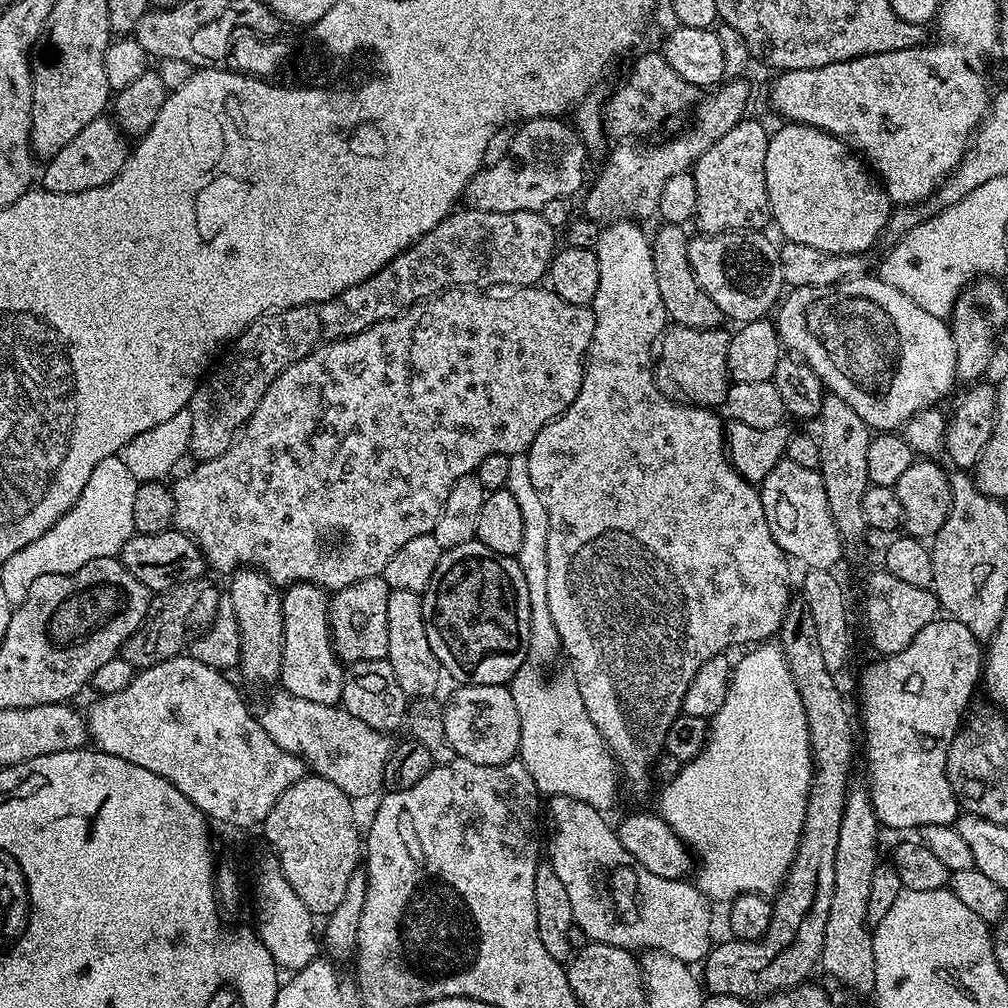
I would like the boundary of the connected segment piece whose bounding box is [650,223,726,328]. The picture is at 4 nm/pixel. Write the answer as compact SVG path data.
M661 223L659 227L656 236L654 232L651 237L650 243L652 245L652 261L654 262L654 278L658 282L658 290L662 294L662 302L668 311L669 321L672 324L681 324L691 328L721 327L726 320L722 310L718 310L718 306L714 306L714 302L710 302L710 294L706 294L706 290L702 290L702 286L698 286L698 282L694 278L694 270L690 266L690 258L688 257L689 233L684 233L685 229L678 224Z

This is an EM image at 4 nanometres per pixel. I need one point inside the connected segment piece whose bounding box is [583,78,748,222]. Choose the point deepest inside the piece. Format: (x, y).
(629, 186)

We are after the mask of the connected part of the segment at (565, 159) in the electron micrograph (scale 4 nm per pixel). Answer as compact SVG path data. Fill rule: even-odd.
M555 116L523 121L513 131L507 154L498 162L481 168L468 183L467 207L483 212L539 212L546 202L554 202L554 198L575 197L575 192L585 187L584 162L588 152L573 125L564 122Z

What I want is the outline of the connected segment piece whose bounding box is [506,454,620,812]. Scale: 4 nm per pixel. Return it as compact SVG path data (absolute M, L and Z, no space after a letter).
M527 455L510 456L508 461L510 478L506 487L510 494L514 494L518 510L522 510L522 550L518 550L515 558L520 563L522 578L526 578L526 590L530 590L527 658L508 684L519 716L518 756L543 795L572 797L604 812L616 798L620 772L615 756L586 712L575 679L558 676L548 680L544 676L546 664L562 652L558 630L554 630L554 618L550 618L550 602L546 602L546 581L550 574L550 562L546 562L546 538L550 534L550 518L546 518L546 506L542 506L538 490L534 490Z

